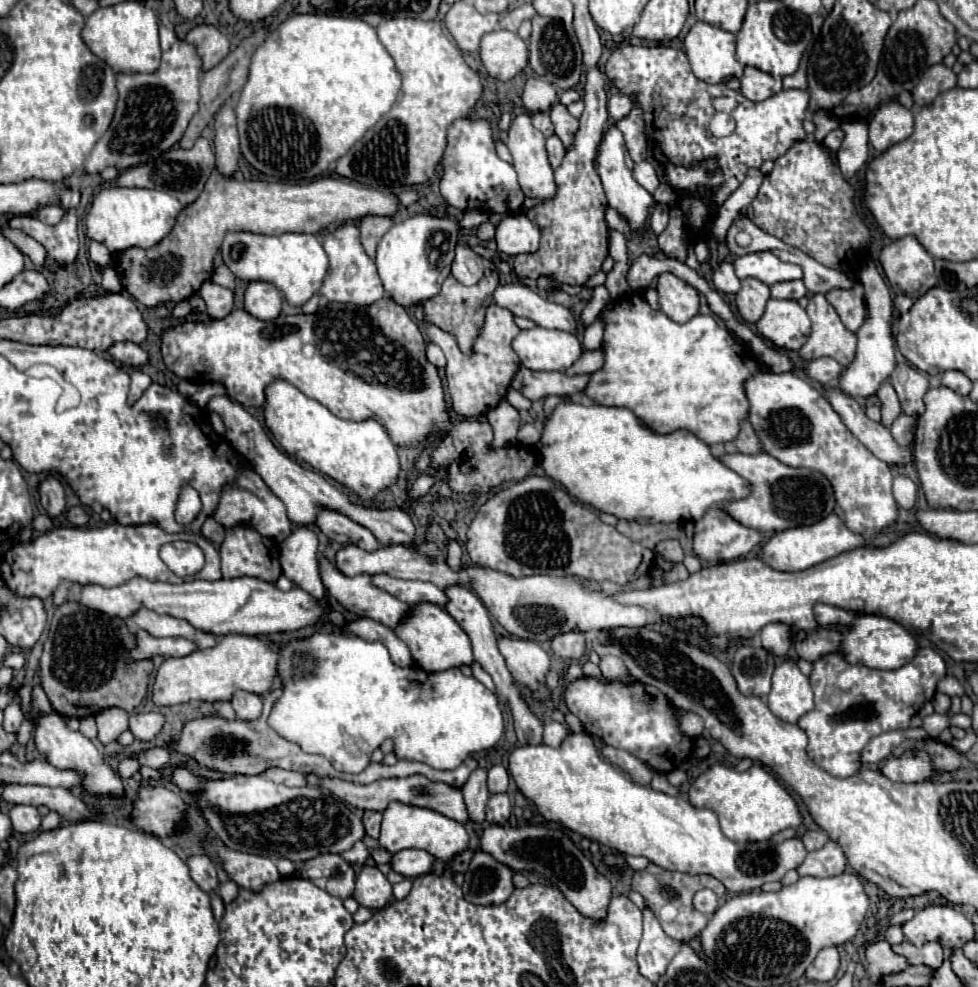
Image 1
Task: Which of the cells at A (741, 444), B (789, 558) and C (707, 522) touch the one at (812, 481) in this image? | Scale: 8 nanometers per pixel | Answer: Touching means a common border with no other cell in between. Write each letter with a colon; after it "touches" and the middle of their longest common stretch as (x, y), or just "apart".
A: touches (742, 453)
B: touches (800, 526)
C: touches (741, 523)

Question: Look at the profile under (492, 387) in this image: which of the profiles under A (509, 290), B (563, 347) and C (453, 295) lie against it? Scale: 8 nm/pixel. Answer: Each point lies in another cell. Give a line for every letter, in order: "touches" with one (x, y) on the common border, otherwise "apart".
A: touches (504, 307)
B: touches (514, 349)
C: touches (452, 335)

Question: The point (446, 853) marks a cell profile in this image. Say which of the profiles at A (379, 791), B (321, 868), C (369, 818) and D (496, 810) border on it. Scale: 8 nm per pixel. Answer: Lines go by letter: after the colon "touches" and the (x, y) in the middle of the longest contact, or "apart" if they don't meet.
A: touches (426, 808)
B: apart
C: touches (380, 825)
D: apart

